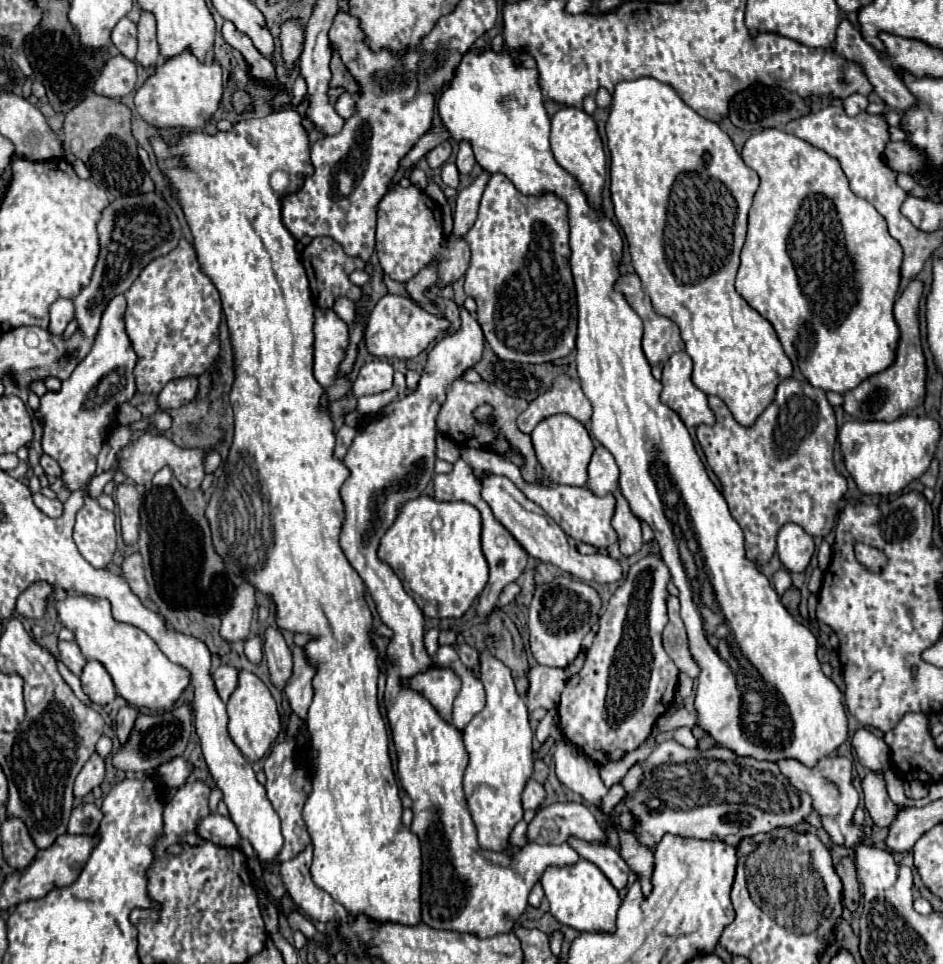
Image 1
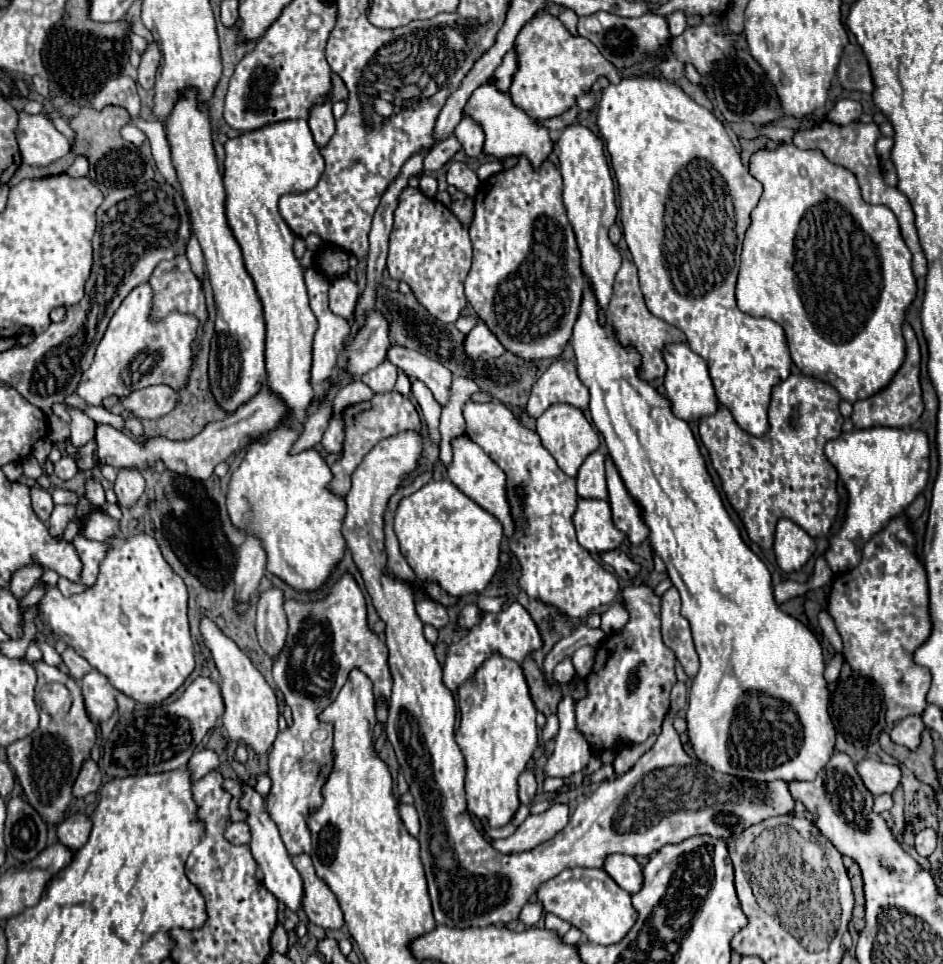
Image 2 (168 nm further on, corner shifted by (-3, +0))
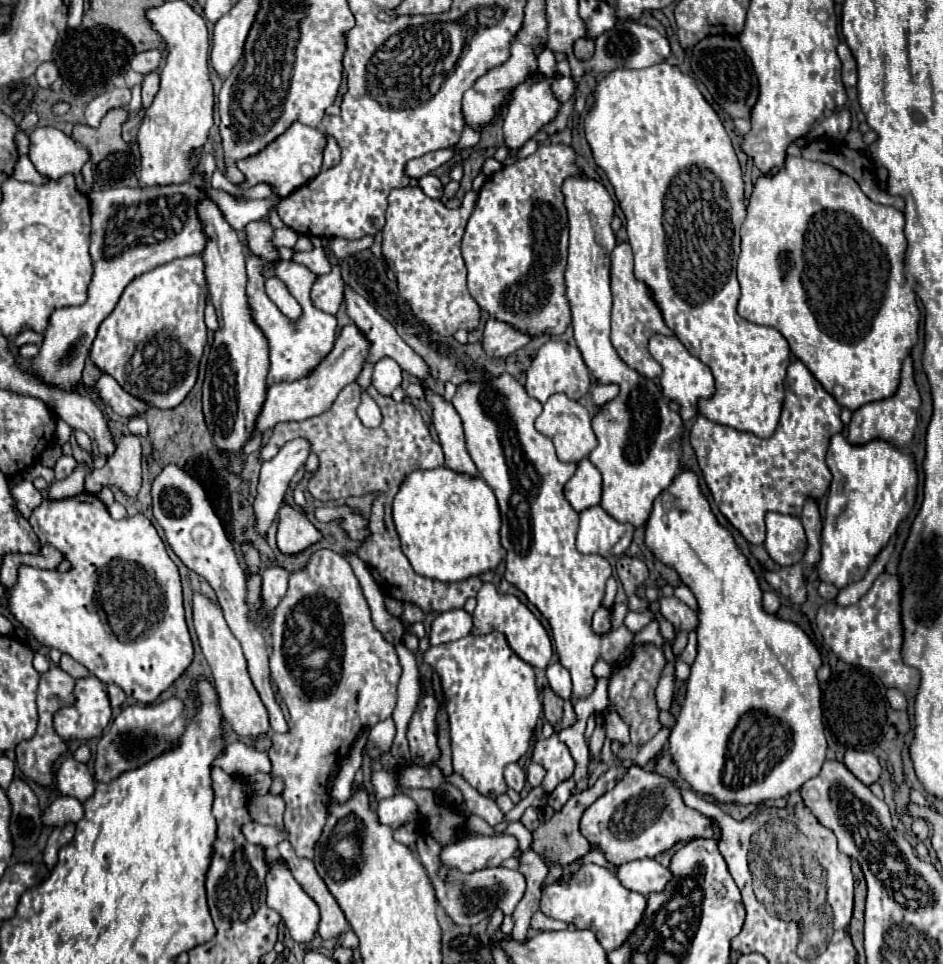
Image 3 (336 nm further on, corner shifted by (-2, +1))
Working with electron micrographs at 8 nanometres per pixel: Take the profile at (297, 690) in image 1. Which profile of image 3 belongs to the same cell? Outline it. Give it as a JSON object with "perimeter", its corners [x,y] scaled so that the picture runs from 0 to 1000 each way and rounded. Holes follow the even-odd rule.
{"perimeter":[[[336,571],[321,591],[306,598],[306,612],[292,631],[287,656],[287,701],[309,741],[306,761],[287,761],[287,805],[298,805],[302,809],[302,859],[306,863],[309,878],[319,890],[332,890],[334,876],[343,863],[343,855],[347,849],[347,815],[351,801],[355,799],[357,790],[364,790],[364,786],[370,782],[381,759],[398,753],[400,749],[406,749],[417,741],[421,730],[425,691],[417,668],[413,668],[396,649],[391,627],[370,583],[353,571]],[[330,672],[343,672],[338,693],[326,691]]]}

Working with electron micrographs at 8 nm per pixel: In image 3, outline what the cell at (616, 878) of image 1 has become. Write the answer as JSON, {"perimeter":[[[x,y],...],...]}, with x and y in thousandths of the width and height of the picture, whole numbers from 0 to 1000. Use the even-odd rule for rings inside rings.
{"perimeter":[[[682,890],[656,898],[654,911],[663,921],[682,929],[688,929],[690,925],[703,925],[703,921],[707,921],[707,917],[714,913],[712,902],[692,890]]]}

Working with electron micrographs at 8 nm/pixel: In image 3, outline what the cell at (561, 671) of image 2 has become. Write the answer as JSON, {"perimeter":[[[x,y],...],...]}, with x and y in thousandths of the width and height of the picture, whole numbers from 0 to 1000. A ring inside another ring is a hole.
{"perimeter":[[[584,689],[580,693],[580,707],[593,724],[597,724],[597,726],[606,724],[606,701],[595,689]]]}

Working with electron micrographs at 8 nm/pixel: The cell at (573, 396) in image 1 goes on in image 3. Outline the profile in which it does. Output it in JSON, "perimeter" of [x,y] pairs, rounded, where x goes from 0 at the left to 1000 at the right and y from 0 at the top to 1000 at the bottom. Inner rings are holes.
{"perimeter":[[[582,353],[569,363],[569,367],[559,384],[559,396],[557,396],[559,409],[569,413],[572,417],[578,417],[589,407],[597,407],[603,413],[614,415],[616,411],[620,411],[625,407],[625,400],[627,400],[627,392],[625,392],[625,384],[620,380],[620,376],[616,371],[616,365],[597,353]]]}

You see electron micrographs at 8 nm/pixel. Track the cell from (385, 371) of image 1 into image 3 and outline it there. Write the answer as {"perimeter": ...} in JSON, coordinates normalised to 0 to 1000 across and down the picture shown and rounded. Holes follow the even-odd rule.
{"perimeter":[[[406,371],[398,378],[398,386],[396,386],[396,400],[406,409],[406,411],[415,411],[415,407],[425,400],[427,396],[427,386],[423,382],[423,378],[415,371]]]}

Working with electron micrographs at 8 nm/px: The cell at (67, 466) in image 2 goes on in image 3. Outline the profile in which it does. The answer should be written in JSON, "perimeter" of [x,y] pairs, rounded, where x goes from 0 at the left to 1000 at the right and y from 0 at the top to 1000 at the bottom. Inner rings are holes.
{"perimeter":[[[65,473],[58,481],[58,498],[71,496],[82,485],[82,477],[77,473]]]}

